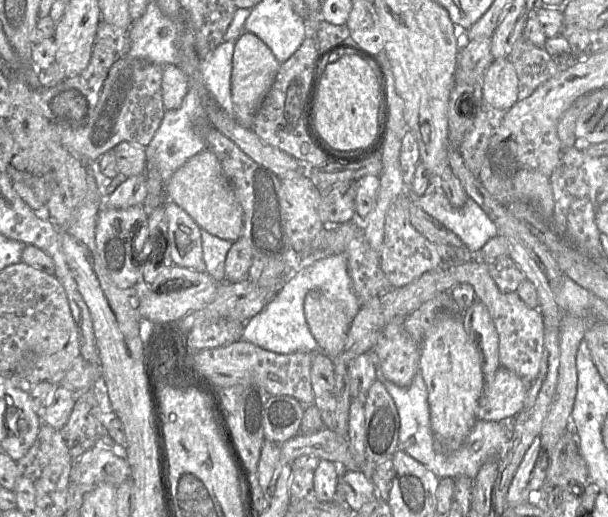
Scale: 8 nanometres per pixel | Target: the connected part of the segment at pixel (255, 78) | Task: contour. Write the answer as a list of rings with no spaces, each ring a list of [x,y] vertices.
[[[242,33],[235,42],[232,74],[231,94],[234,108],[234,116],[240,125],[251,129],[255,114],[271,89],[280,64],[270,48],[255,34]]]

